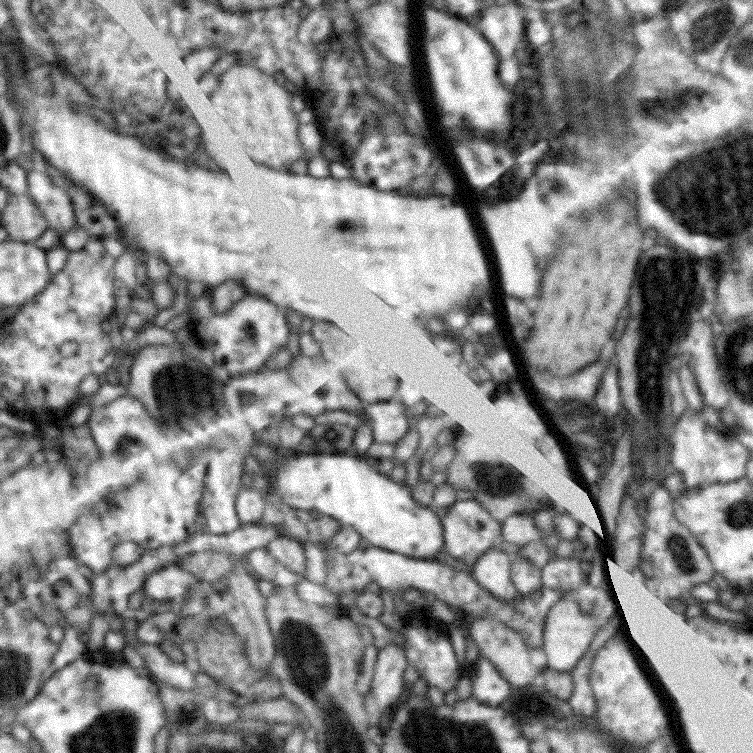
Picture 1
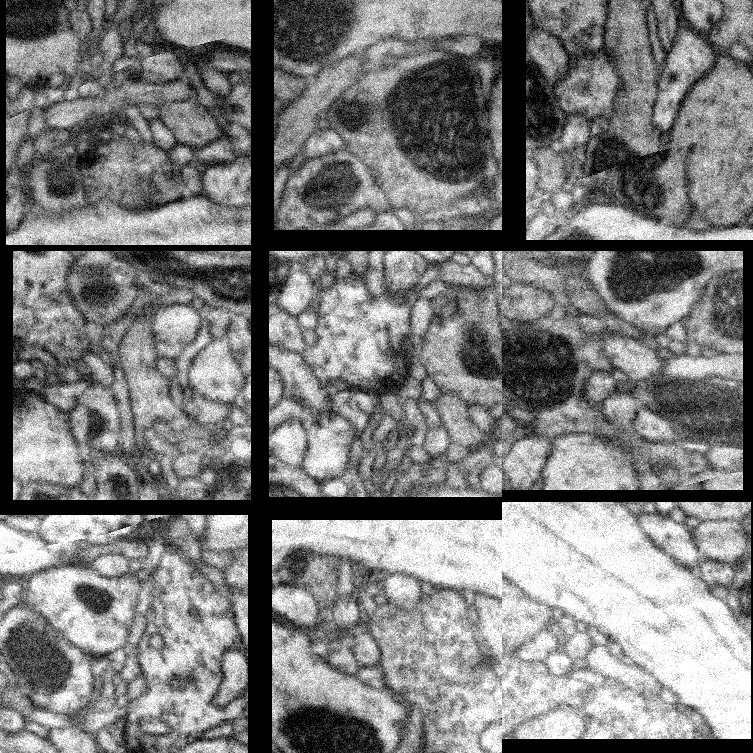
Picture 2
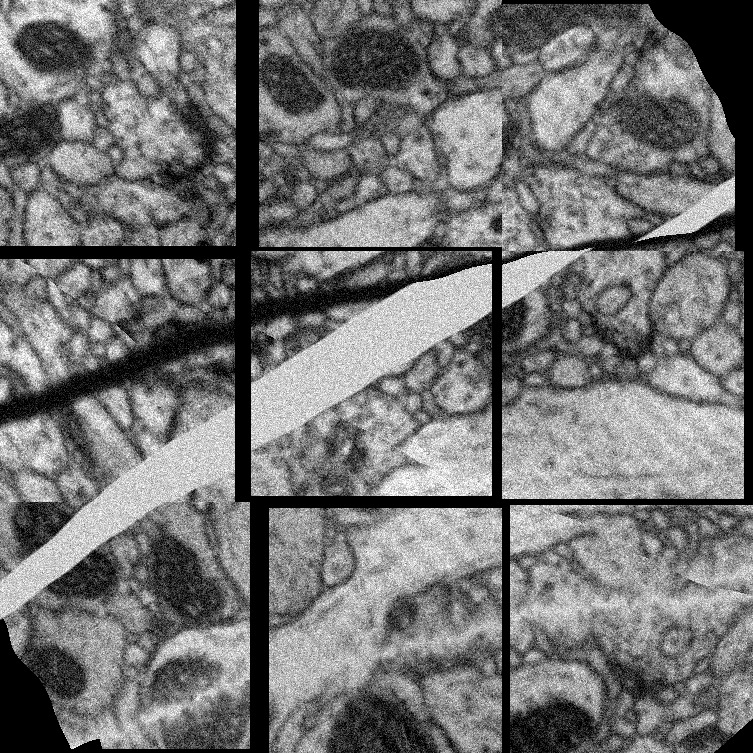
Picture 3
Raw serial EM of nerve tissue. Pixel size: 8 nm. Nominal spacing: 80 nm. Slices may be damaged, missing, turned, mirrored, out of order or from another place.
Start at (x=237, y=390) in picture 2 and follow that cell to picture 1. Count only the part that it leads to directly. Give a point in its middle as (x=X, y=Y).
(x=571, y=624)

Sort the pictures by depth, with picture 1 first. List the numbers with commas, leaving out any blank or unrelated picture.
1, 3, 2

